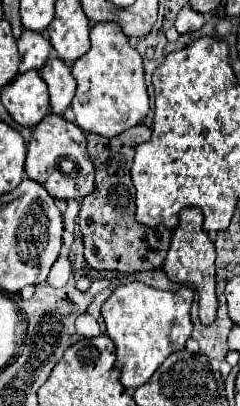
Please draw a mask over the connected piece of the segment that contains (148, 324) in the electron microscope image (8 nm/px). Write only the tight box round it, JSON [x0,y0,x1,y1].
[102,283,194,389]

